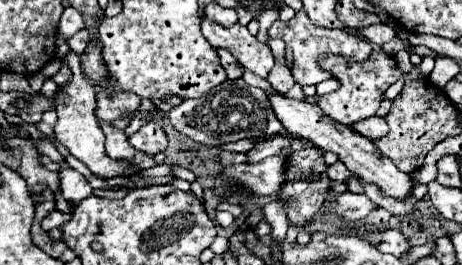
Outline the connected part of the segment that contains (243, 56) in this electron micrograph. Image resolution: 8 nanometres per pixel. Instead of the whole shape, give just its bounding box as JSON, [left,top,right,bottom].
[201,20,273,78]

